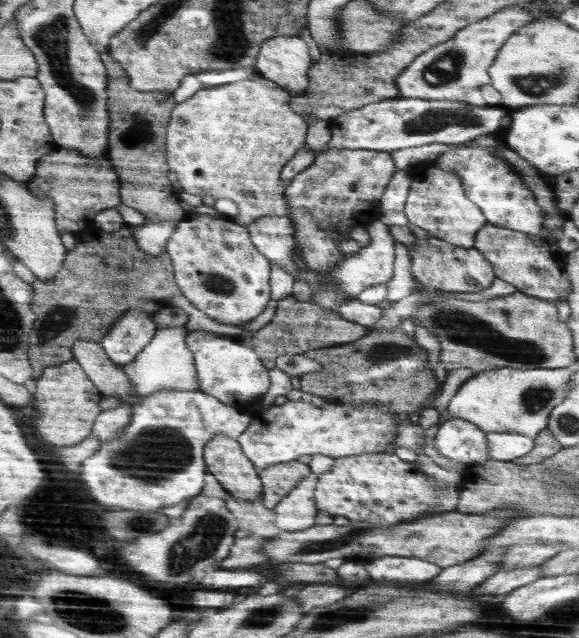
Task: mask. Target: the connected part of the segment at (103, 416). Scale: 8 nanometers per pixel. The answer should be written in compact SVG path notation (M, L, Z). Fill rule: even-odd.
M122 402L119 407L109 410L101 410L93 423L91 434L96 436L99 442L104 443L115 438L117 430L127 426L131 421L132 405Z

